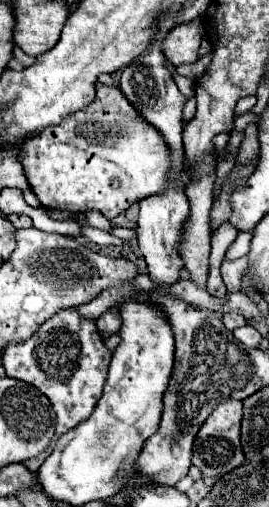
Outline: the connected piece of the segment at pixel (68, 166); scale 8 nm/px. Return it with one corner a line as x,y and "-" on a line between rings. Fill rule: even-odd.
95,84
95,92
95,100
89,106
65,116
57,128
47,128
39,136
29,138
19,152
19,162
43,208
97,210
111,220
141,200
141,196
149,196
149,192
157,192
165,184
169,156
165,156
161,136
133,112
117,86
-
115,180
119,186
113,186

